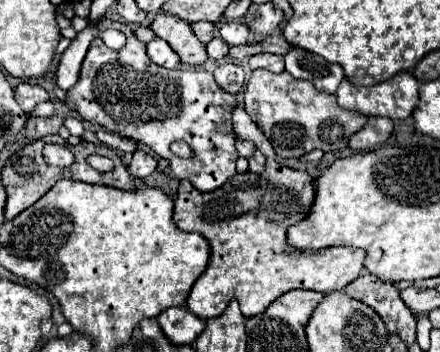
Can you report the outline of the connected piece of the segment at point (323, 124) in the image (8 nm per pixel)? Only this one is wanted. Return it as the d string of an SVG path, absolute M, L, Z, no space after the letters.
M254 70L252 78L246 84L244 102L246 102L244 108L250 114L250 118L264 132L264 136L270 140L272 148L276 150L276 154L282 156L282 158L300 158L300 156L304 156L304 154L308 154L312 150L322 150L322 152L342 150L342 148L348 146L348 138L366 124L366 116L364 114L340 108L334 94L318 92L314 88L314 84L308 84L304 80L296 80L288 72L274 74L270 70Z

